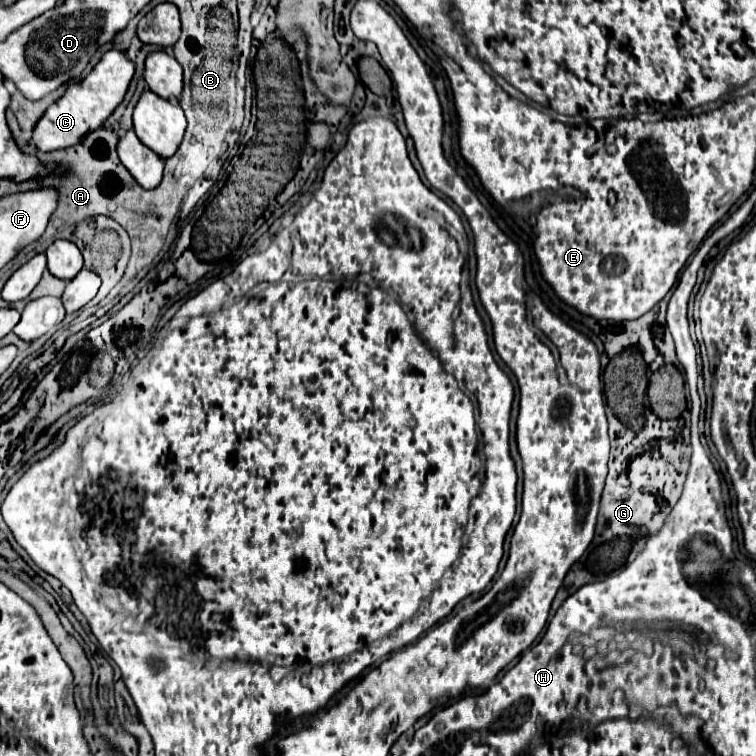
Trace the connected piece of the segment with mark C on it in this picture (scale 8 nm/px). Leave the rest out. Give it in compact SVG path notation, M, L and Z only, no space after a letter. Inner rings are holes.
M115 49L107 51L103 59L97 63L97 67L93 67L93 71L83 81L71 83L63 93L63 97L55 101L39 119L33 131L33 143L37 145L37 149L39 151L67 149L77 141L81 141L81 137L85 137L93 129L99 129L105 123L105 119L115 111L115 107L123 101L127 87L133 79L133 73L135 73L135 63L127 59L123 51Z

